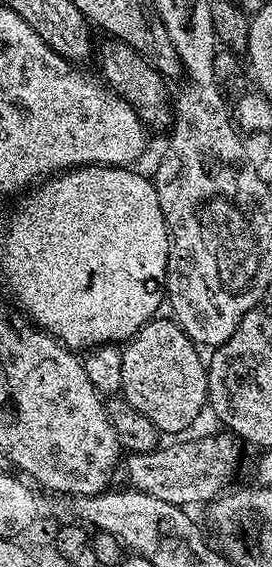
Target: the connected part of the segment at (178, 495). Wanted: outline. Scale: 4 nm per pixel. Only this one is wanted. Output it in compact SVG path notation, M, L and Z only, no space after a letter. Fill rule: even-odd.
M222 433L212 438L195 438L192 442L175 440L172 446L164 445L152 450L150 454L130 455L125 462L127 478L131 481L128 483L134 489L149 496L157 496L157 500L165 500L174 506L192 508L198 502L210 503L220 491L232 485L231 477L239 470L236 439L230 433Z

